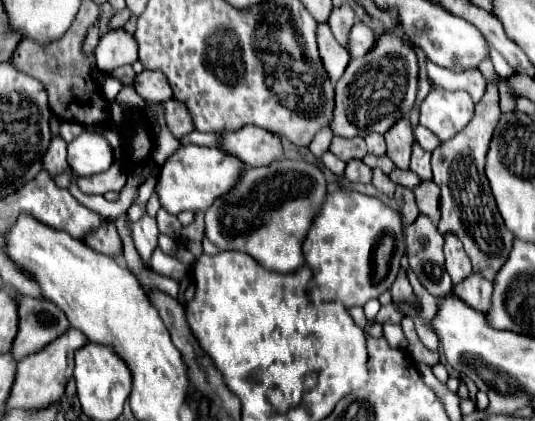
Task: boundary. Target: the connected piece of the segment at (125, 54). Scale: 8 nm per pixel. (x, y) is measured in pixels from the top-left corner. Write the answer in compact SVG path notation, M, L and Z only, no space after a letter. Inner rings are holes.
M116 29L106 33L96 47L96 67L100 71L114 71L122 65L132 65L138 59L138 45L132 33Z

